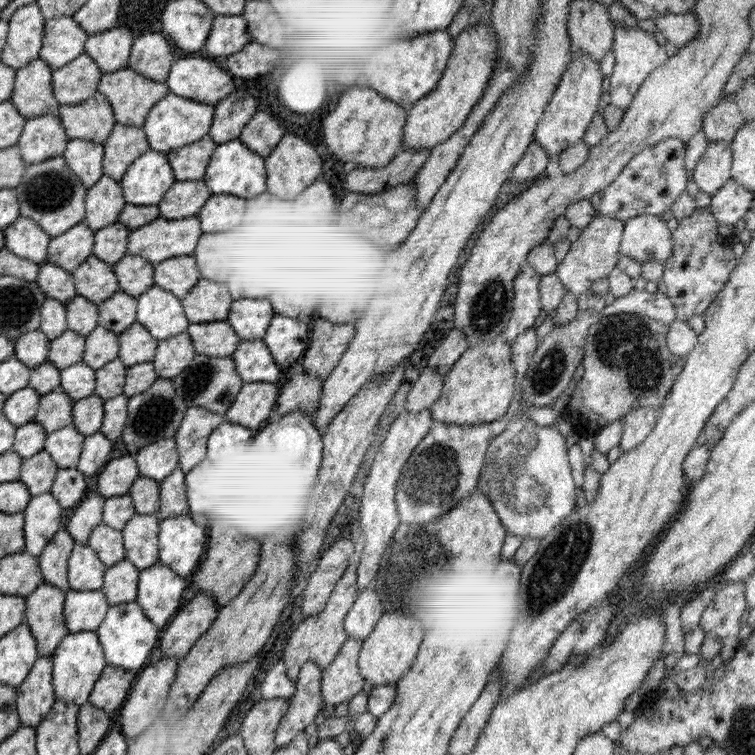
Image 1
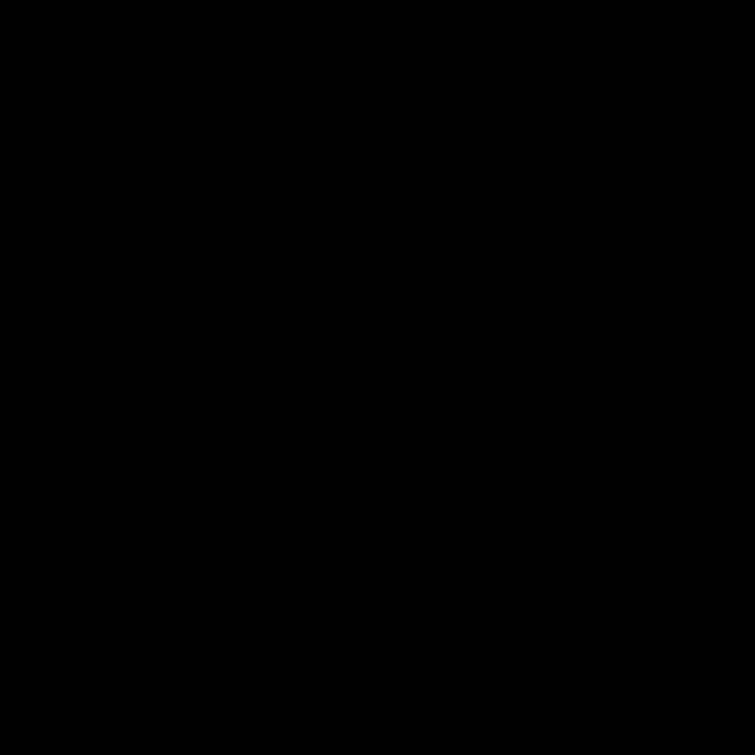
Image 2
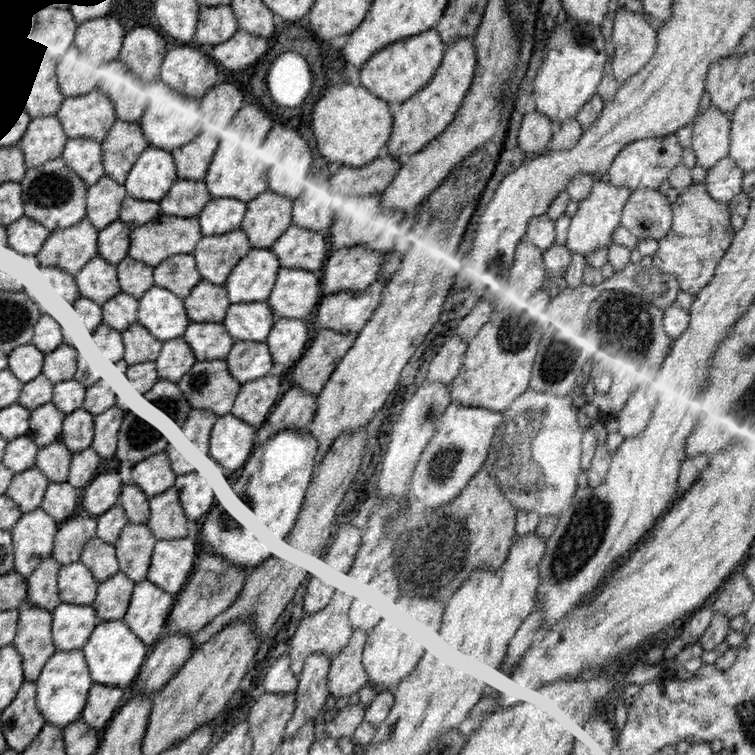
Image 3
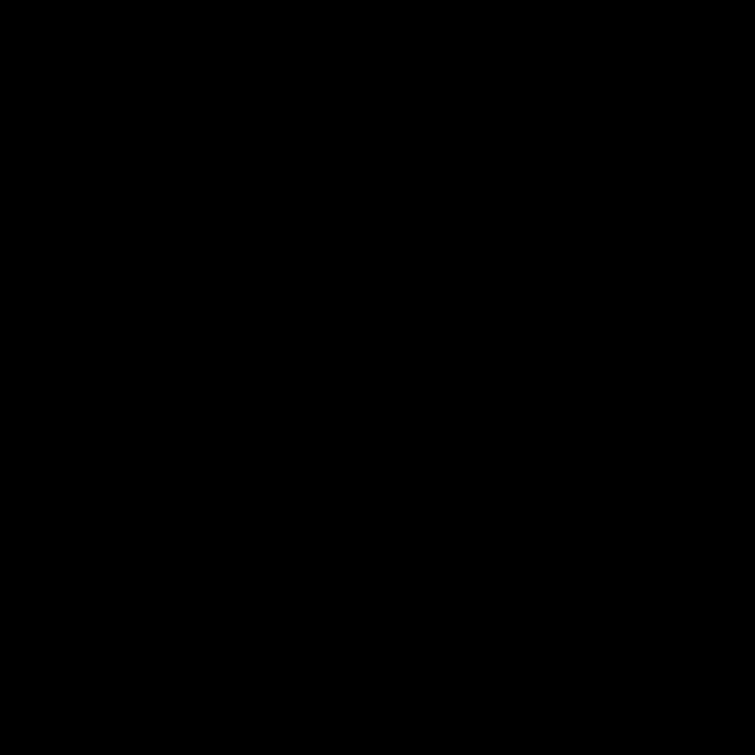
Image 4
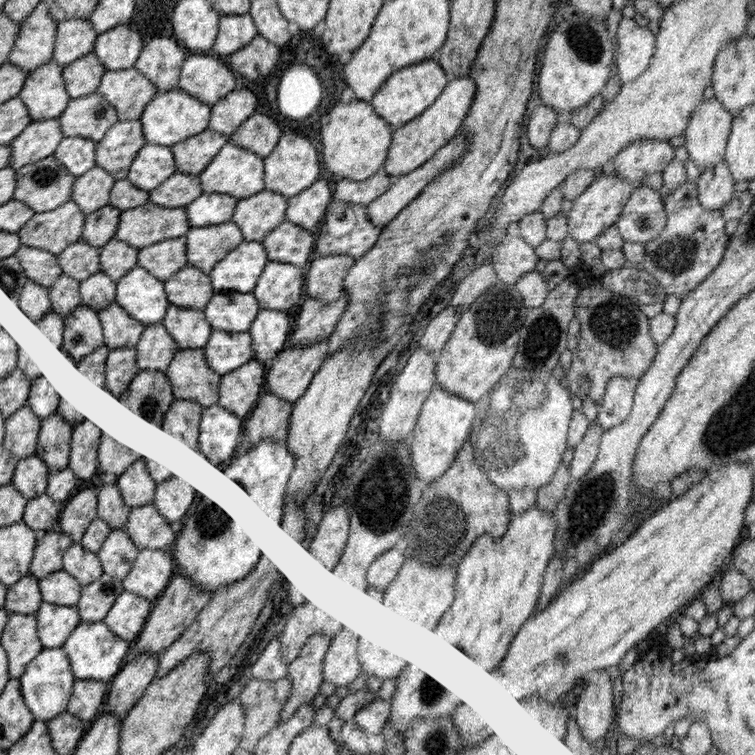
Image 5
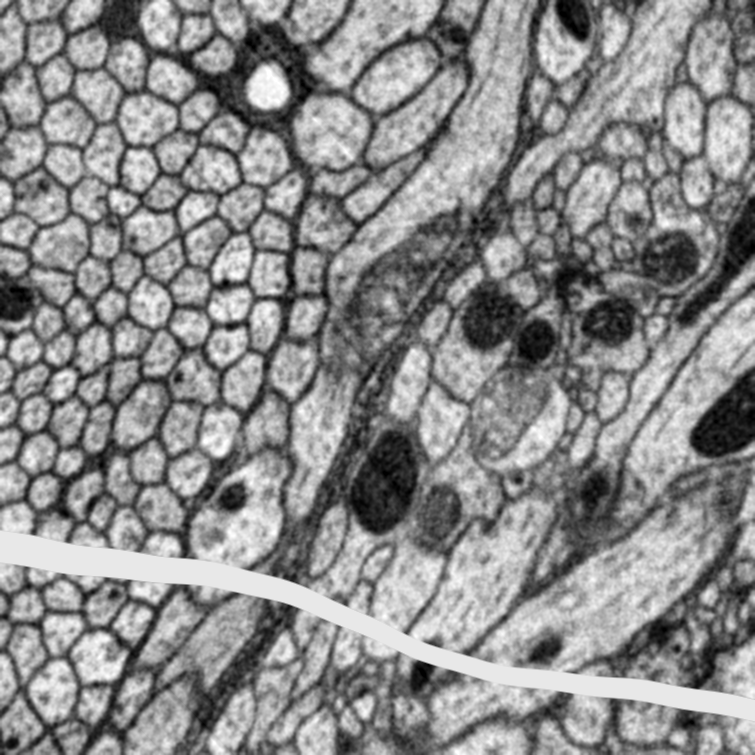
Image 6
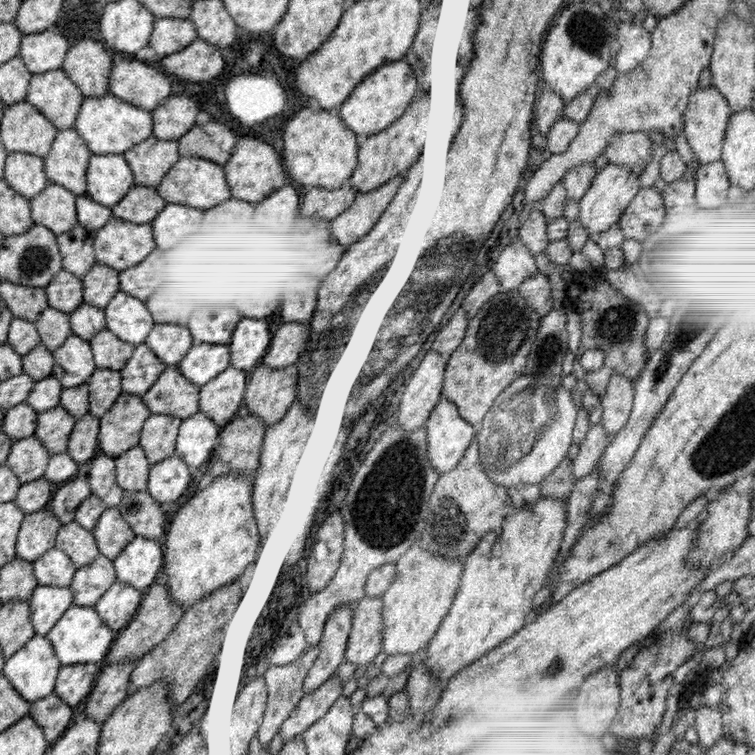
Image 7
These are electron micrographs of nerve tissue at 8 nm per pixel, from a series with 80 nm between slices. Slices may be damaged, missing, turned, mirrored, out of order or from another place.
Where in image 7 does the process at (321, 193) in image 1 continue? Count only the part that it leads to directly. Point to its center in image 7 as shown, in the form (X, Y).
(279, 213)

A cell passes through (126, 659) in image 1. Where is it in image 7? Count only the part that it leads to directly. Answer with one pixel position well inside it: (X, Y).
(80, 636)

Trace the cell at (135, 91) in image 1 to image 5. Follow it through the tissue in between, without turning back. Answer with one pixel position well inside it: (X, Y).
(128, 91)

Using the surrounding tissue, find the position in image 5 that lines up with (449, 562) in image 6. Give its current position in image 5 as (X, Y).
(463, 565)

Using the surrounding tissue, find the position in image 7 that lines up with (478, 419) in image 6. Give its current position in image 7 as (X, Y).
(487, 440)

